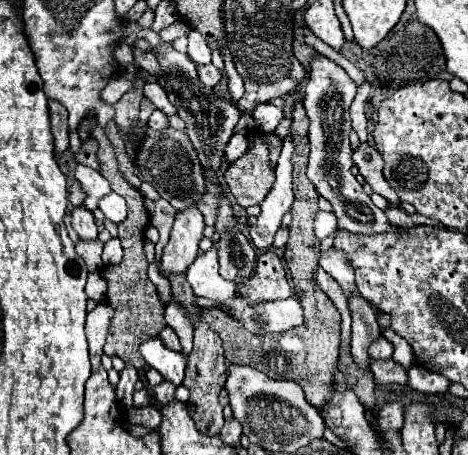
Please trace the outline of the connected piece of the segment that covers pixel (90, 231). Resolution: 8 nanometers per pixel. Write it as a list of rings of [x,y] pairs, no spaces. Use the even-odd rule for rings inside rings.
[[[78,206],[72,210],[72,228],[76,230],[76,234],[80,236],[80,240],[84,242],[92,242],[98,238],[98,226],[96,220],[92,216],[90,210]]]

